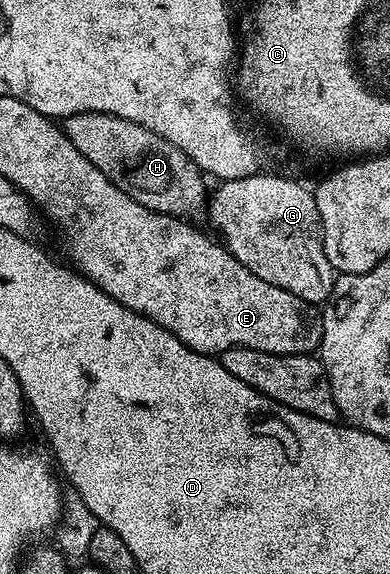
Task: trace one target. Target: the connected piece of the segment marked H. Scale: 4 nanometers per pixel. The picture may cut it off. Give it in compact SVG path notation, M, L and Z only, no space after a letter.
M76 113L72 117L63 118L62 128L70 143L74 143L74 147L78 147L78 151L82 151L82 155L86 155L86 159L90 159L90 163L94 163L94 167L98 167L98 171L102 171L102 175L106 175L106 179L114 183L114 187L126 191L126 195L142 203L142 207L150 207L150 211L158 211L181 219L192 219L195 213L205 212L205 174L201 173L181 149L174 147L174 143L159 137L154 131L133 121L112 117L109 113Z

